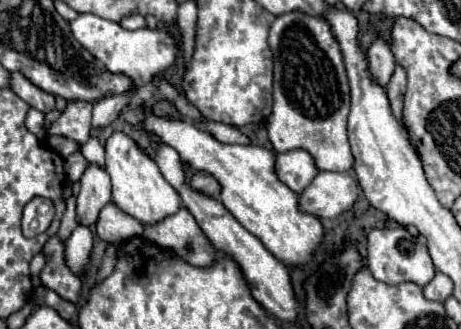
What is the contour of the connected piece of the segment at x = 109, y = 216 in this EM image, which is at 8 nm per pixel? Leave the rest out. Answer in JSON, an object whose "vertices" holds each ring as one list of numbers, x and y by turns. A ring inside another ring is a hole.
{"vertices":[[110,202,102,208,98,216,96,234,110,244,124,242,134,236,142,236,142,224,130,214,124,214,114,202]]}

